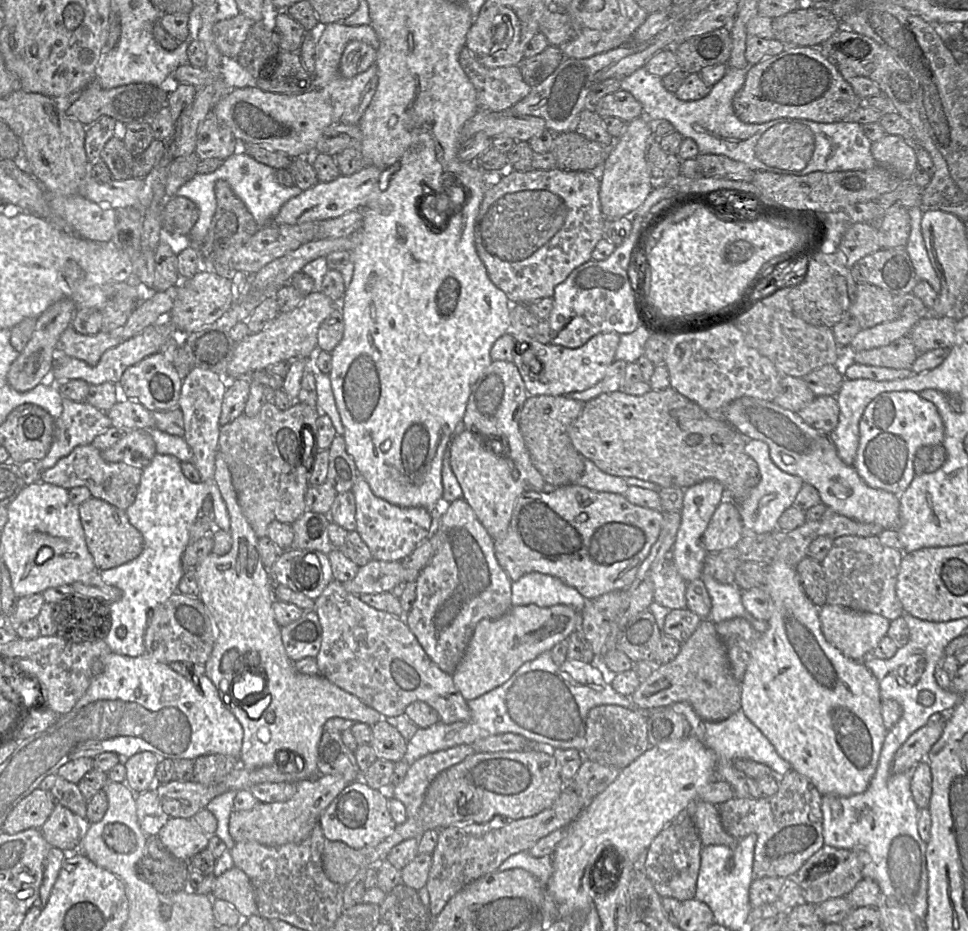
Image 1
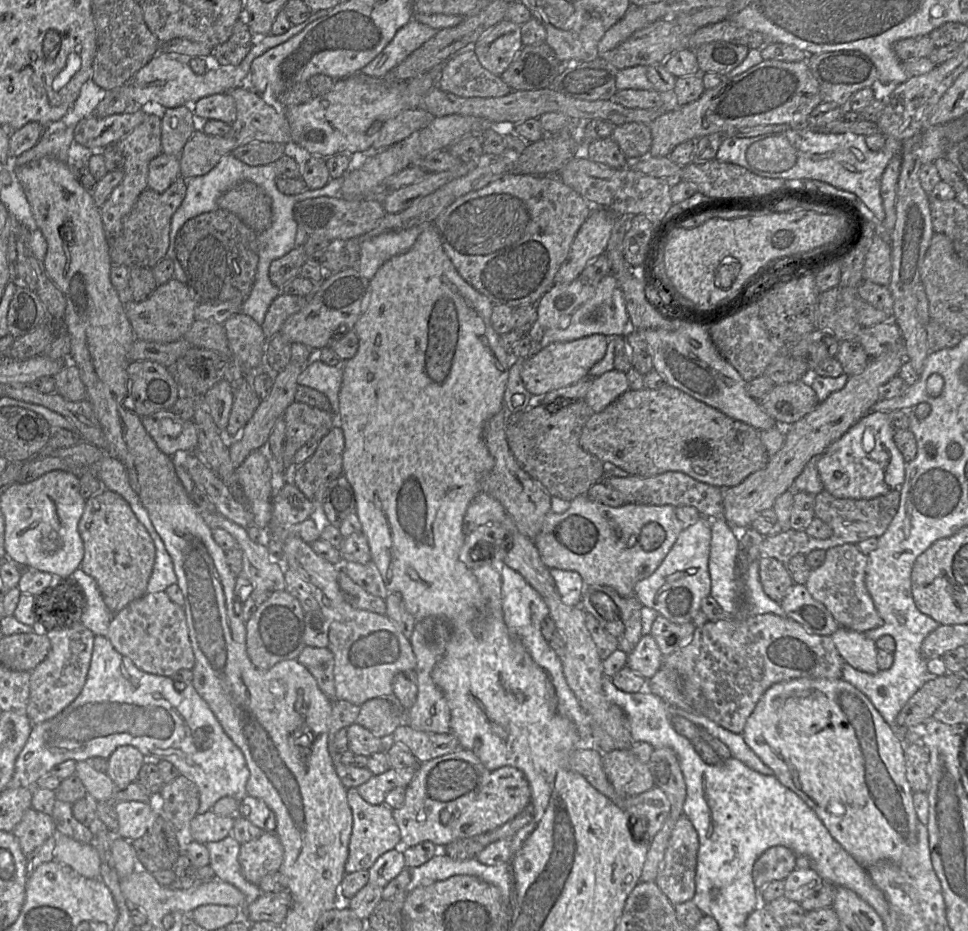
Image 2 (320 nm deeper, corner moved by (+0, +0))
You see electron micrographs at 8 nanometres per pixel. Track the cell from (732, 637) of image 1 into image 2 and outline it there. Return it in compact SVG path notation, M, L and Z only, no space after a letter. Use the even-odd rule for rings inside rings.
M763 613L748 617L724 615L696 627L691 641L663 659L663 666L676 671L682 692L696 713L700 713L723 728L741 734L748 717L764 692L772 685L796 678L842 678L845 661L830 636L806 631L789 617Z

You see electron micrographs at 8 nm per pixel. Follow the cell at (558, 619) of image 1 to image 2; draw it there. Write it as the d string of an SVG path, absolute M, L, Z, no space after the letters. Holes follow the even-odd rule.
M700 516L693 524L685 525L659 567L635 585L634 596L643 606L654 609L672 622L692 621L702 601L710 595L710 544L711 519Z

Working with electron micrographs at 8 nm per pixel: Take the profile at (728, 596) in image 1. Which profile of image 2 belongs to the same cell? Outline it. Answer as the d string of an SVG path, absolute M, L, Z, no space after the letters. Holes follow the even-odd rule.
M722 517L711 520L711 544L708 562L711 587L710 595L730 617L748 617L763 613L773 613L787 617L780 603L771 599L763 590L759 578L759 560L754 560L742 578L737 578L736 554L741 530L733 528Z

